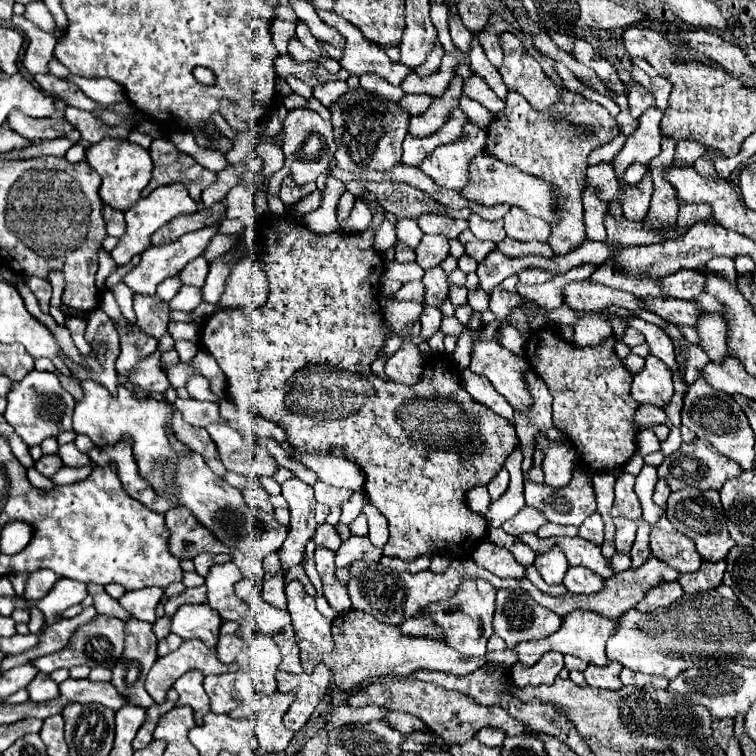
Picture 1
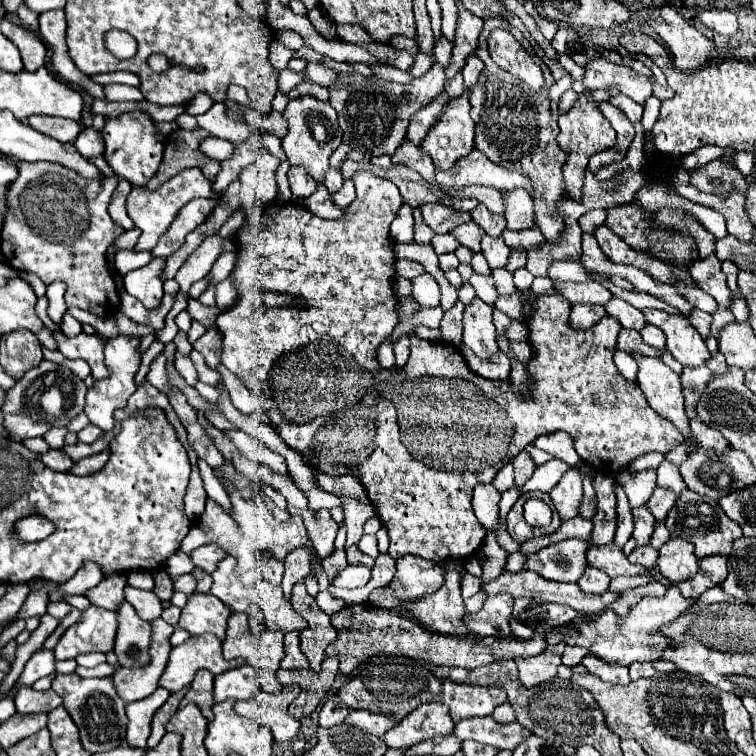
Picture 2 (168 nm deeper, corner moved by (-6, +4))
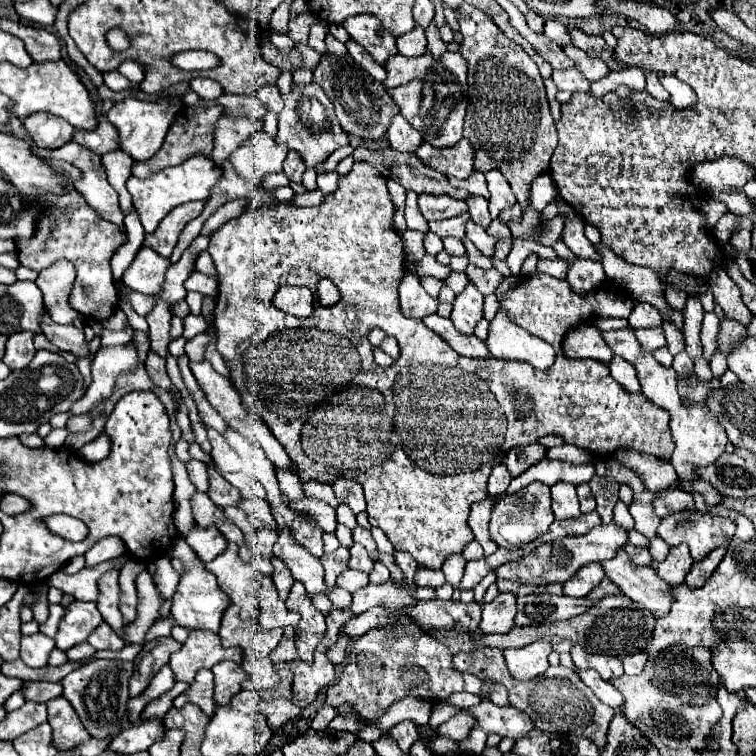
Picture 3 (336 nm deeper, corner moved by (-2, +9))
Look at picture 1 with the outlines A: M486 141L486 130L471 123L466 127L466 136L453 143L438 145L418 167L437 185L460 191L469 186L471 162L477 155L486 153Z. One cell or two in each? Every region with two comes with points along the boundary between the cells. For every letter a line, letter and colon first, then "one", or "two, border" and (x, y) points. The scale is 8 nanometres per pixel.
A: one

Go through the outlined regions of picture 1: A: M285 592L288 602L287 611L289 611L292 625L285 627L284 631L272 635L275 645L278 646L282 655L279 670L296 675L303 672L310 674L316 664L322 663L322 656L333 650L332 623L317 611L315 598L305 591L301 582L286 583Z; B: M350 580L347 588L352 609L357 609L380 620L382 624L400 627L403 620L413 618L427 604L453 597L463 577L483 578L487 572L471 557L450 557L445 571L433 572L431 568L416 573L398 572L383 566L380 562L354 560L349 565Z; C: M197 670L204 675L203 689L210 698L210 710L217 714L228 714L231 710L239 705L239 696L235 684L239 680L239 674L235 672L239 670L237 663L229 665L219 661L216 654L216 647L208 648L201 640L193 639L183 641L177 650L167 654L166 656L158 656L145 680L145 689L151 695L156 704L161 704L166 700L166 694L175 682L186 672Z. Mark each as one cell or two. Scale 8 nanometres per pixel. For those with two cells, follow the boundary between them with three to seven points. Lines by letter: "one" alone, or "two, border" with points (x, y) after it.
A: two, border (292, 625), (294, 638), (299, 648), (299, 659), (304, 671)
B: one
C: two, border (234, 672), (207, 674), (204, 676)

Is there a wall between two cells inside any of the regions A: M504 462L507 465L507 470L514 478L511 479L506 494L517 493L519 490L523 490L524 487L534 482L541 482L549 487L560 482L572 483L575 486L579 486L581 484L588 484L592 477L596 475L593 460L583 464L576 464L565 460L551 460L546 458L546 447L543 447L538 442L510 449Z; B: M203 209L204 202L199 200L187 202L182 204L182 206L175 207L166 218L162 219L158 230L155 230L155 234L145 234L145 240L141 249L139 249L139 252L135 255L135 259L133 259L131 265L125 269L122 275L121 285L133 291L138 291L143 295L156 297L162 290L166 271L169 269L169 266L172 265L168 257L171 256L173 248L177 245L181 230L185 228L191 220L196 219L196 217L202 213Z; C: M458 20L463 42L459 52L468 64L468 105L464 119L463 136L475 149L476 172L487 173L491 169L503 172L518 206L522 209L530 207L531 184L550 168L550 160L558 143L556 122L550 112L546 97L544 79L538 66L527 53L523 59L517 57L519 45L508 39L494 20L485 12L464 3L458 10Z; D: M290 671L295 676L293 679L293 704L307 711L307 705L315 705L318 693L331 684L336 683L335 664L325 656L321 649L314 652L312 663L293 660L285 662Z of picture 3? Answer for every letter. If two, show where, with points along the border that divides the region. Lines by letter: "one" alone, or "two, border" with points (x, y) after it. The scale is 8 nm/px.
A: two, border (545, 458), (534, 462), (522, 473), (513, 477)
B: two, border (141, 246), (148, 246), (167, 257)
C: one
D: one

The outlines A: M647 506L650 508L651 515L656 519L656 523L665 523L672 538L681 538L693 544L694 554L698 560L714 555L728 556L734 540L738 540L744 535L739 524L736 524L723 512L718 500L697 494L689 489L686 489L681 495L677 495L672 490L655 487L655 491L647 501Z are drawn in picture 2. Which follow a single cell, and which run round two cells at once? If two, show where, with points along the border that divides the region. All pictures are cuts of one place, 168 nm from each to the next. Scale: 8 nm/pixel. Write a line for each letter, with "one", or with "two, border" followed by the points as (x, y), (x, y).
A: two, border (679, 495), (676, 502), (668, 510), (664, 521)

